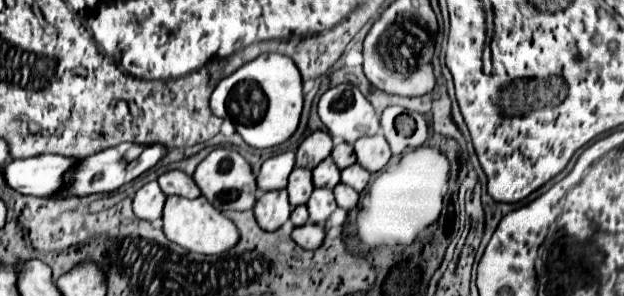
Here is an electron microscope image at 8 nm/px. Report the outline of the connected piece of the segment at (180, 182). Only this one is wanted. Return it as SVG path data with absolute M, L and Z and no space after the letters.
M171 170L165 172L157 178L159 188L163 190L163 194L175 194L175 196L183 196L183 198L199 198L201 192L197 188L197 184L193 182L191 176L187 176L181 170Z

